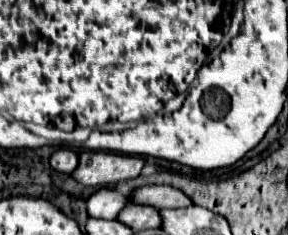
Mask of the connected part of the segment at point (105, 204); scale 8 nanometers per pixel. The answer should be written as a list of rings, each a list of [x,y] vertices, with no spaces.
[[[101,187],[87,199],[89,217],[97,219],[117,219],[119,211],[131,203],[129,195],[119,193],[113,187]]]

